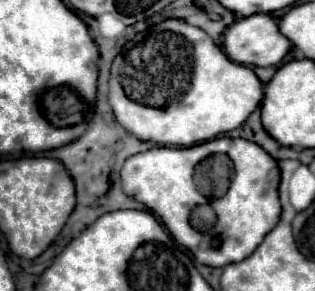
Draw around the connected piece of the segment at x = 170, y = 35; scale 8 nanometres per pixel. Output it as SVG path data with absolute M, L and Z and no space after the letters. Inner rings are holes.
M165 19L135 35L135 39L125 43L123 53L117 55L111 67L109 105L113 107L117 123L121 123L129 133L137 135L141 141L153 141L165 147L191 147L237 129L257 109L261 99L263 83L255 71L247 65L231 61L203 29L193 27L183 19Z

